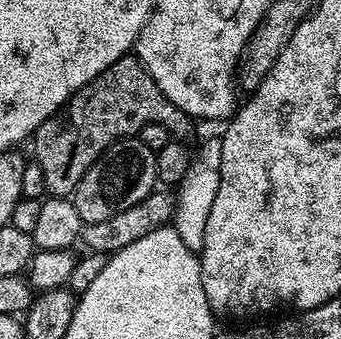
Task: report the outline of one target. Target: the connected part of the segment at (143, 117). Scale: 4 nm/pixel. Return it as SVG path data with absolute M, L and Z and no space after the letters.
M130 54L119 58L110 68L103 70L103 74L99 74L91 82L87 82L87 86L80 88L54 116L47 118L47 122L40 124L33 133L31 137L32 159L39 166L43 166L43 182L46 193L49 196L72 197L83 174L87 174L89 167L112 144L119 140L136 137L143 130L143 126L152 124L167 126L170 137L173 138L185 138L185 135L195 127L191 117L183 110L179 110L179 106L175 106L175 102L167 99L163 90L159 90L159 86L151 78L148 70L139 63L136 55Z

